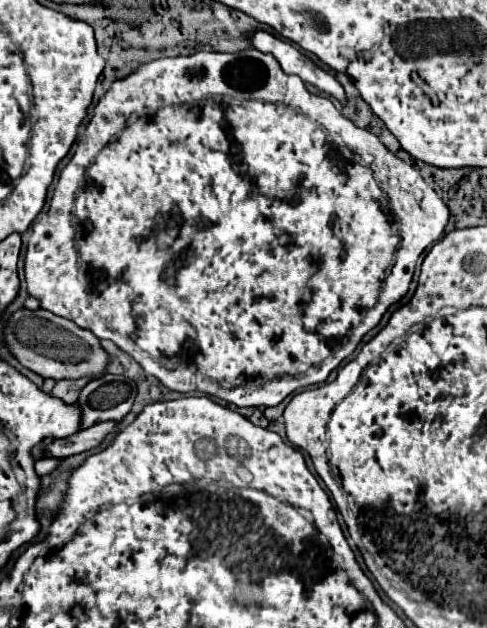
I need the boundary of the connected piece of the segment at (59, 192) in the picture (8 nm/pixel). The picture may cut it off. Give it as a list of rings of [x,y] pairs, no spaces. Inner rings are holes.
[[[255,48],[235,54],[195,52],[141,64],[129,76],[115,80],[97,102],[93,118],[79,136],[73,158],[59,174],[47,216],[39,216],[31,228],[25,254],[25,282],[27,292],[41,302],[41,308],[75,322],[79,328],[93,332],[99,340],[111,340],[169,390],[199,390],[235,406],[275,406],[297,388],[325,382],[327,376],[353,354],[361,338],[407,294],[419,256],[427,246],[443,238],[447,220],[449,208],[409,162],[389,152],[375,134],[357,128],[329,98],[311,94],[299,76],[285,74],[273,56]],[[295,220],[305,226],[299,234],[293,234]],[[77,258],[87,264],[85,278],[77,272]]]

